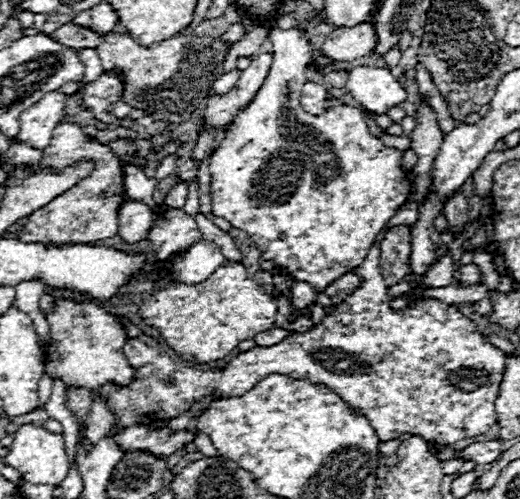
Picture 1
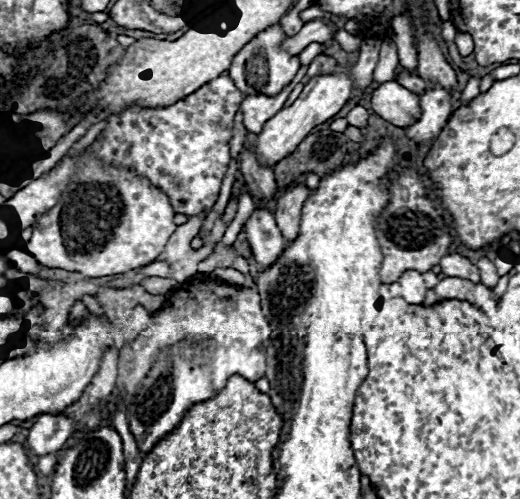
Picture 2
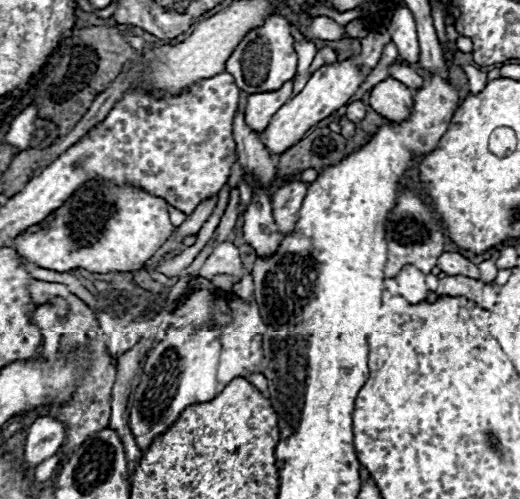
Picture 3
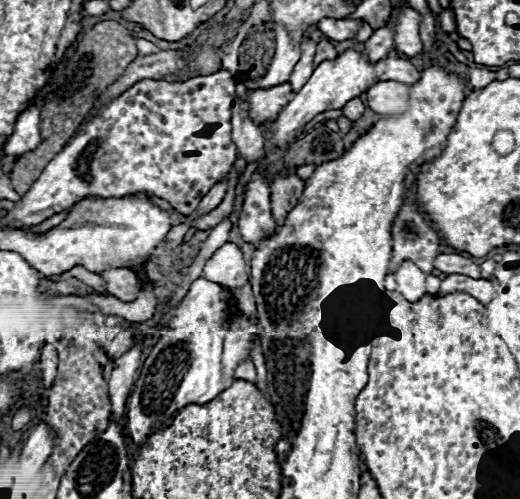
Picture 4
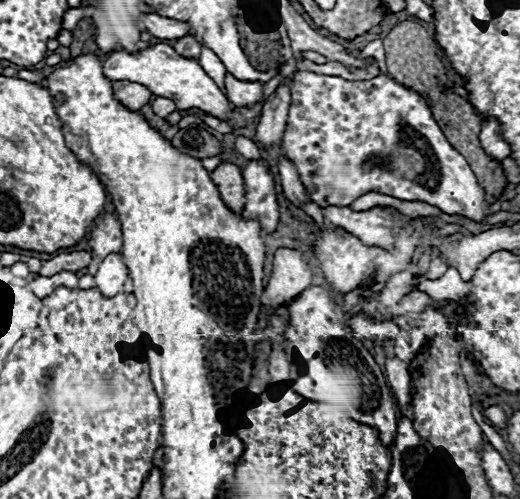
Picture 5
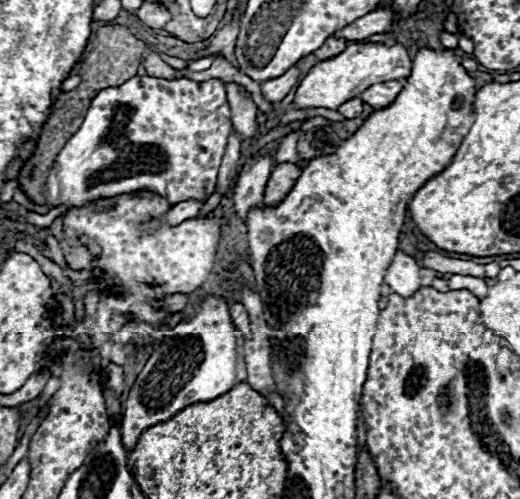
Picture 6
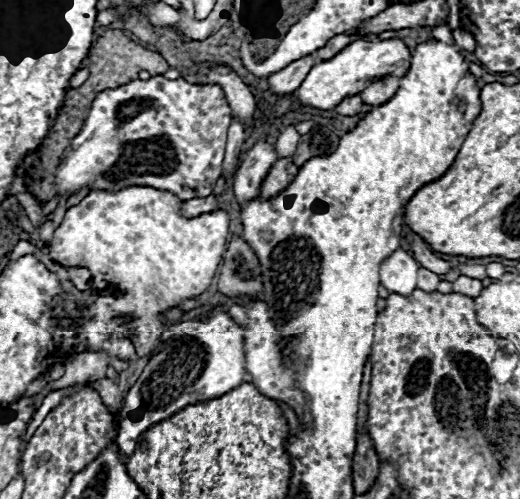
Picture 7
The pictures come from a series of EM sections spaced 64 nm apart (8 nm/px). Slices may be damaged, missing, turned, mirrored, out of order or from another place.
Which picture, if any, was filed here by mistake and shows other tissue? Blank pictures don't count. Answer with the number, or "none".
1

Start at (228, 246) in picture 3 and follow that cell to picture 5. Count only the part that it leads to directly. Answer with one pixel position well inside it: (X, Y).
(291, 275)

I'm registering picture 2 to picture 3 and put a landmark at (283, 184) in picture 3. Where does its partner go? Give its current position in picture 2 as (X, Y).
(283, 184)

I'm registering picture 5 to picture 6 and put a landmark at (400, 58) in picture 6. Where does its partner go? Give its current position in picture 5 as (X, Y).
(116, 57)

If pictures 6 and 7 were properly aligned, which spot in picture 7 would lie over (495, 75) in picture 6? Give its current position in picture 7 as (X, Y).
(495, 75)

